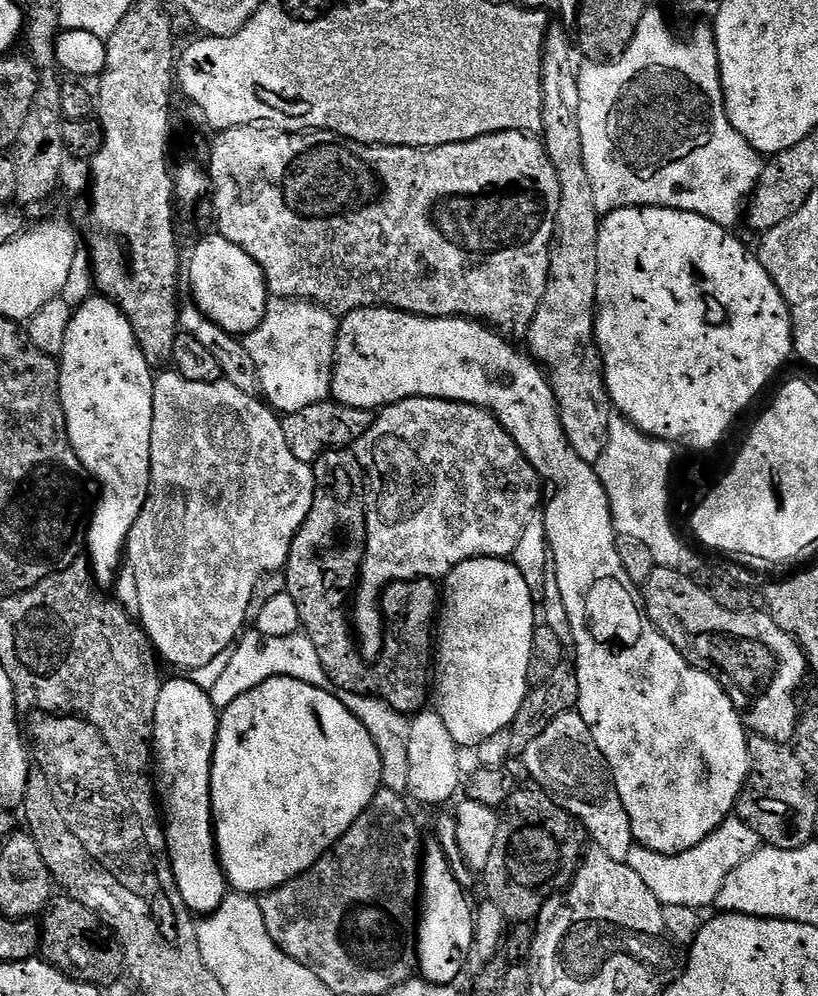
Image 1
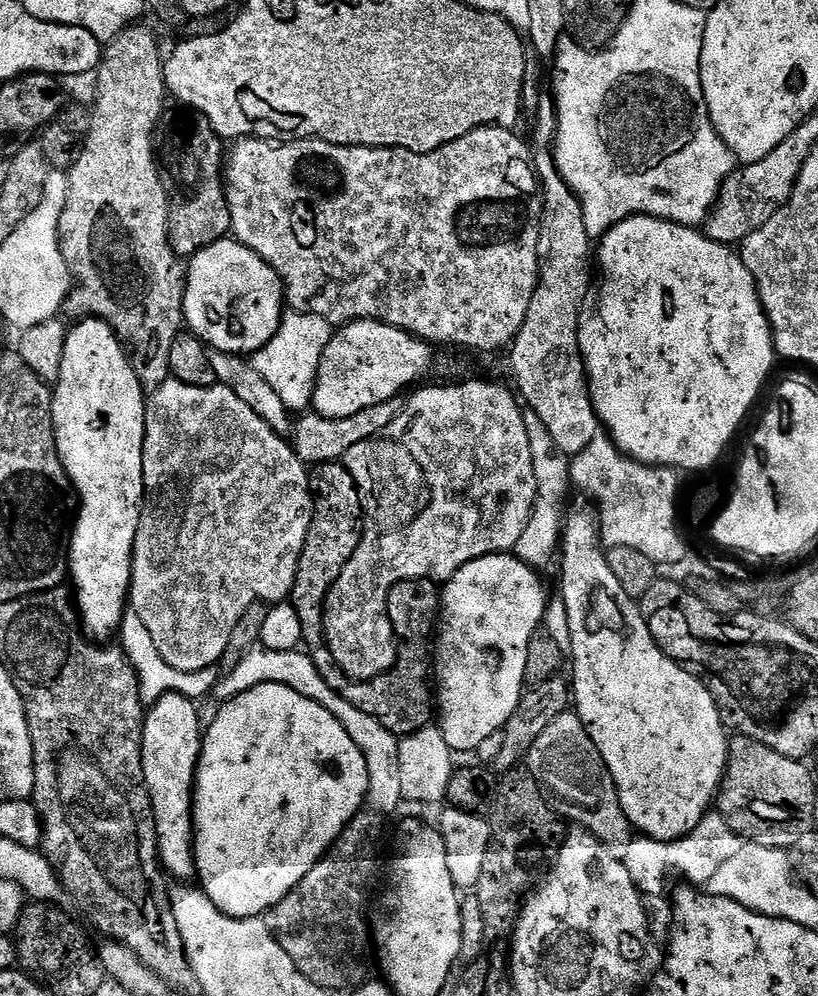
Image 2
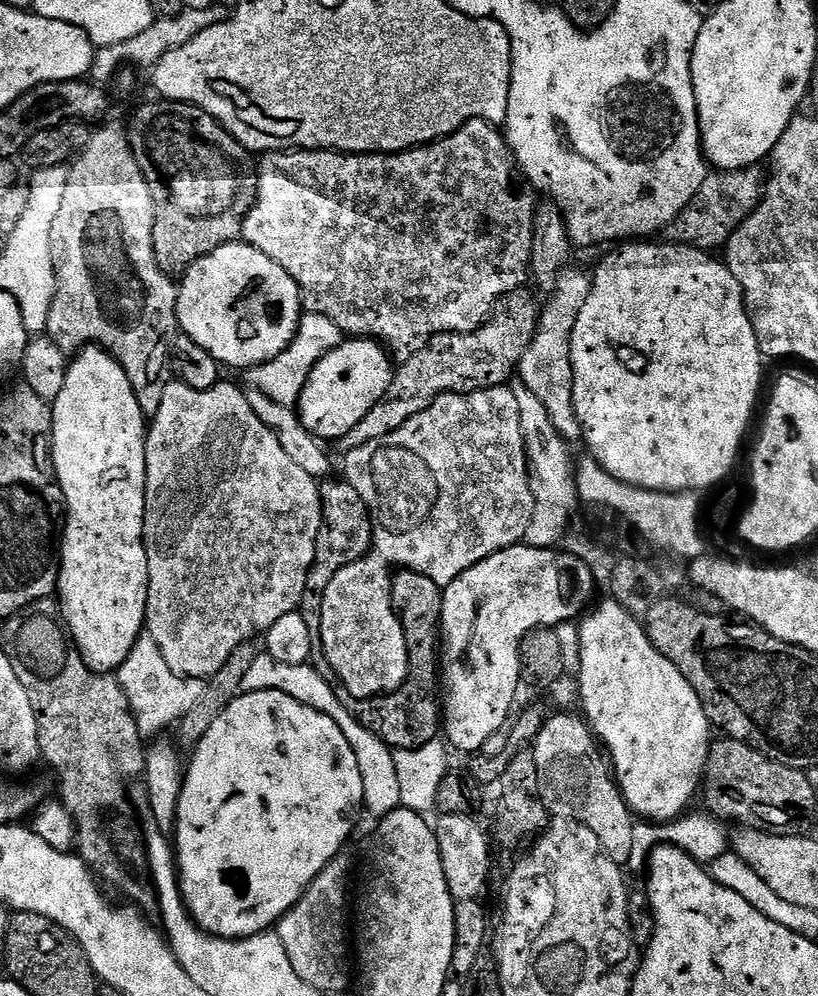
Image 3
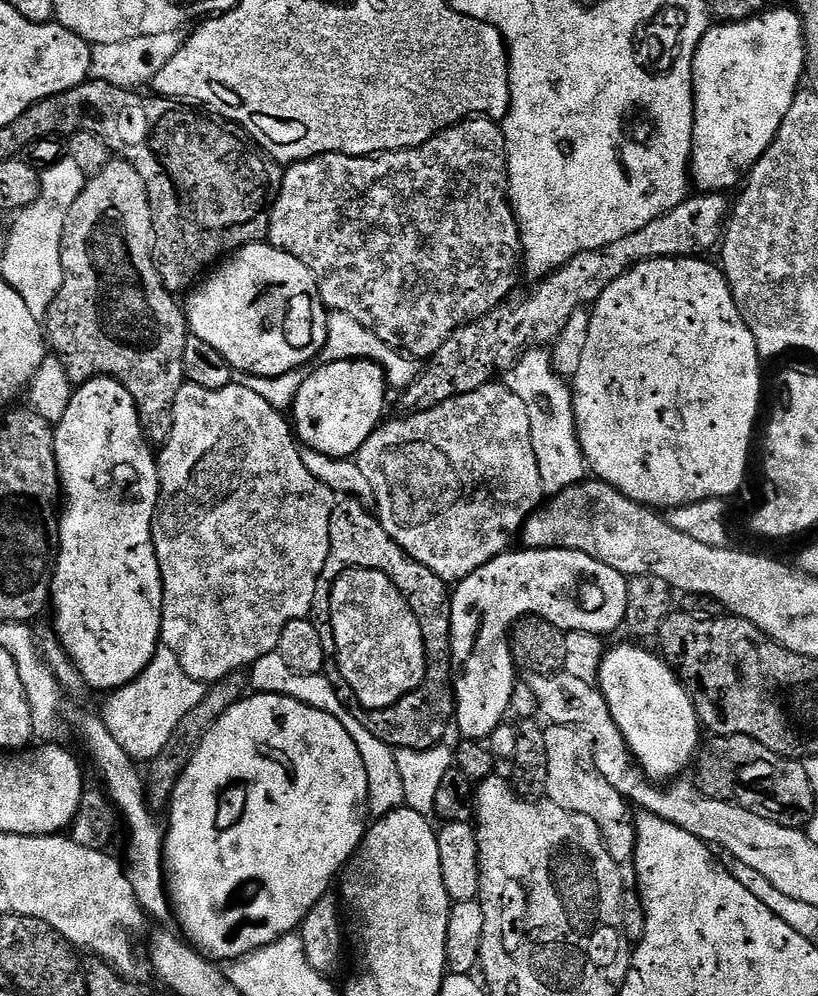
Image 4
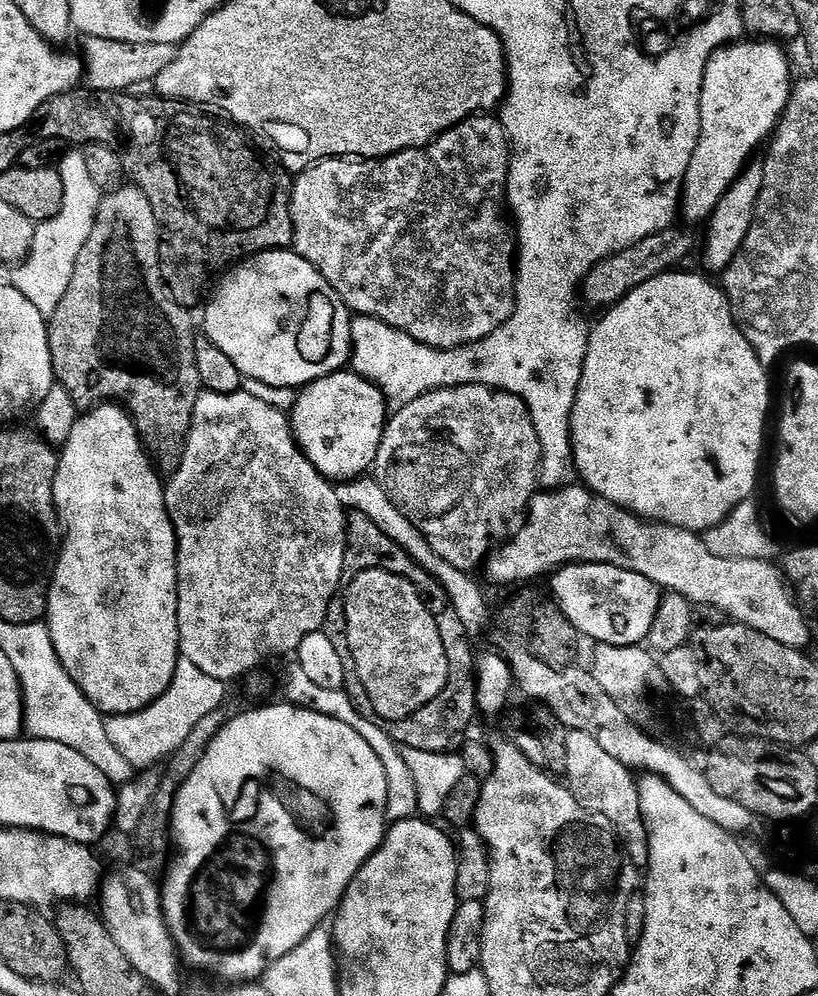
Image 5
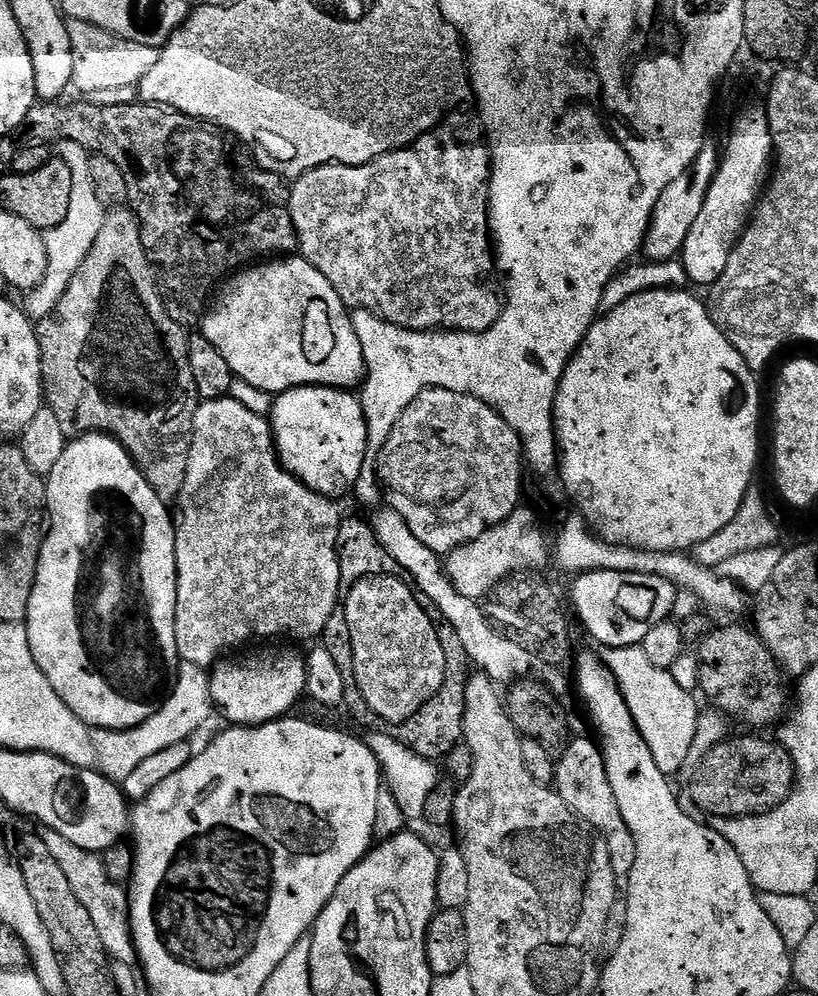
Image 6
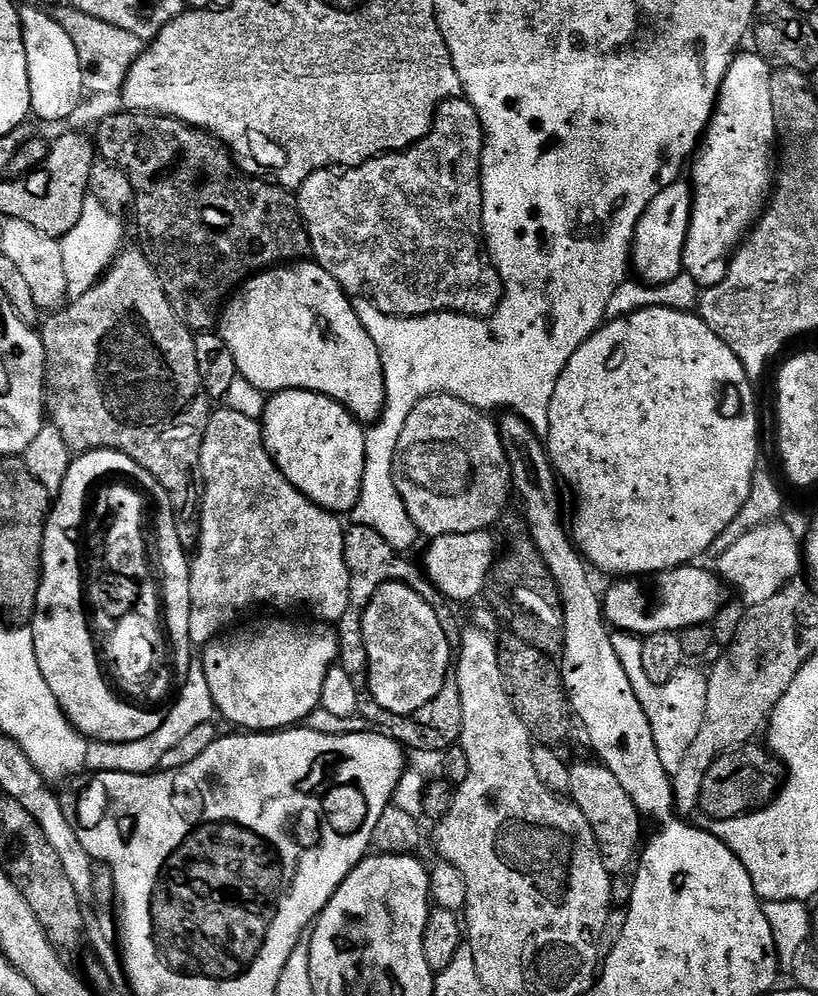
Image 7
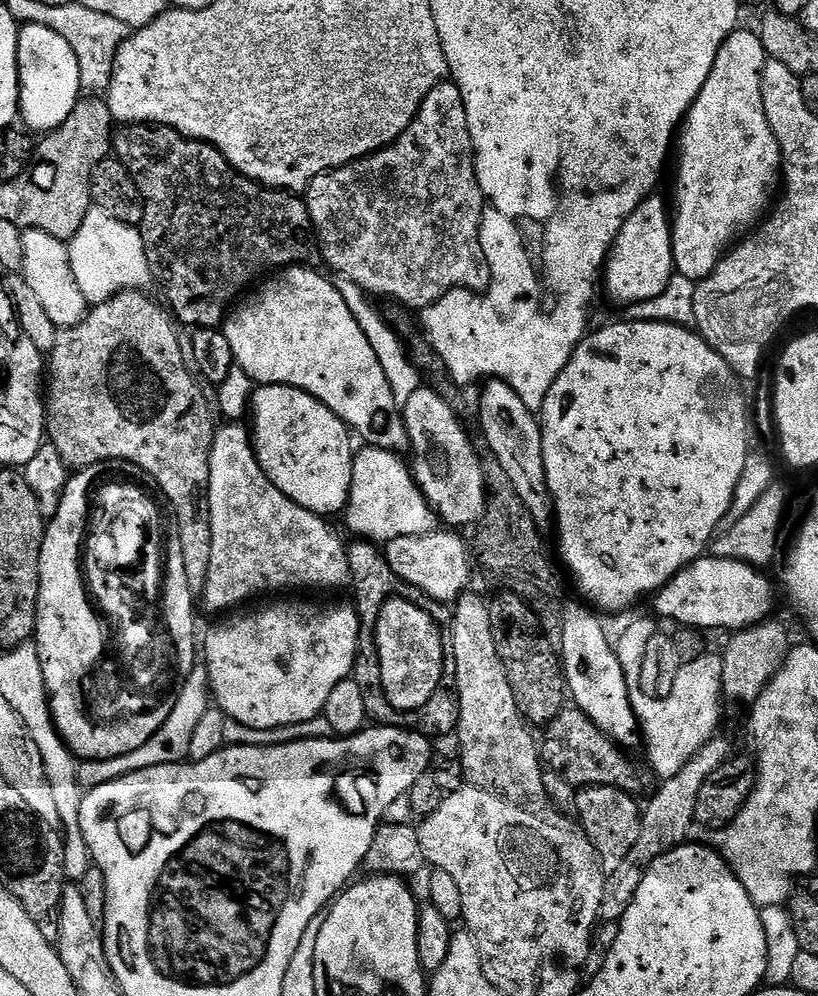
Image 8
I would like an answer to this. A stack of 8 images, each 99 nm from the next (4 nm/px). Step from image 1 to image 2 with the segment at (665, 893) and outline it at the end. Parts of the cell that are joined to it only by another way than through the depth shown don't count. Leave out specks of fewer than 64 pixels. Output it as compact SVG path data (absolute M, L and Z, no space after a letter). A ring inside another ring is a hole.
M711 819L701 820L695 832L688 833L681 840L650 840L647 838L633 838L629 848L623 852L622 859L626 870L630 870L630 878L636 883L645 897L660 896L664 887L668 884L671 876L681 876L681 881L692 886L707 885L708 880L730 858L736 853L738 838L731 830L723 826L717 826L711 832Z

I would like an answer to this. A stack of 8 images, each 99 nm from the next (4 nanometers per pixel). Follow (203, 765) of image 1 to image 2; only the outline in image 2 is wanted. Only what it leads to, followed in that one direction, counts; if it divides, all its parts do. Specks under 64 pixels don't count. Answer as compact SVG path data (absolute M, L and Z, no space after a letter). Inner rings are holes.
M166 693L147 709L140 743L144 785L148 787L156 823L156 848L160 851L163 871L176 882L188 882L197 875L192 798L196 786L196 767L200 765L202 724L200 728L200 716L195 706L185 696Z

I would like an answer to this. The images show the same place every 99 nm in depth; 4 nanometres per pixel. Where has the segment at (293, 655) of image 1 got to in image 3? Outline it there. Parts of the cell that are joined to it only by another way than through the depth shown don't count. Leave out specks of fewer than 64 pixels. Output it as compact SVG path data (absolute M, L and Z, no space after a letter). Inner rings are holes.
M257 654L249 672L246 673L246 678L242 678L242 693L246 692L281 692L314 710L326 713L342 730L345 739L356 752L364 779L363 807L367 811L369 808L376 818L383 818L395 808L401 807L398 770L392 752L383 740L377 738L364 725L359 715L352 716L351 710L336 697L335 690L324 681L322 673L315 672L308 664L287 664L278 662L273 656Z

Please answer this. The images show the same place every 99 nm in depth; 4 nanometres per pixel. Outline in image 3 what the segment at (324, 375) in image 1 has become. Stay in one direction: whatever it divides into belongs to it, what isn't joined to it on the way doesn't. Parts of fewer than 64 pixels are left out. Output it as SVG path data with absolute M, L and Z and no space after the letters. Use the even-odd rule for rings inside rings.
M317 312L305 313L301 317L300 328L291 346L278 358L252 367L252 380L248 386L262 392L278 404L295 407L314 366L325 354L340 345L343 338L340 327L330 317Z

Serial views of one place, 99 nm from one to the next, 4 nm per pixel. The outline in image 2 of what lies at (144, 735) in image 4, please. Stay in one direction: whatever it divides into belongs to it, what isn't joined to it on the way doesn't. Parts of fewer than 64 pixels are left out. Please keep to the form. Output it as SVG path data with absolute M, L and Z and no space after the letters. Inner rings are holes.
M132 607L125 609L123 622L120 624L118 640L124 655L131 662L132 668L135 669L136 676L139 678L140 700L146 706L155 704L168 692L178 693L191 700L199 700L198 698L207 693L209 695L215 689L222 675L218 666L206 667L204 670L192 672L176 670L170 666L162 658L162 654L158 653L158 648L154 645L150 632L143 625L142 618L138 617L138 612Z

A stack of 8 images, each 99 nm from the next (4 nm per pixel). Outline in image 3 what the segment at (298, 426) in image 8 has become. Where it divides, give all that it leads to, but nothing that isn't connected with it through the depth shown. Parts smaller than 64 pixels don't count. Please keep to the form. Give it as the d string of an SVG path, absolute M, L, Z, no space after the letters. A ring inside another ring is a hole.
M371 338L345 339L325 354L309 375L298 403L299 418L307 435L320 442L323 442L322 440L338 442L346 434L350 434L350 430L354 430L354 426L358 426L358 422L362 422L362 418L366 418L370 410L374 410L374 406L391 386L394 375L394 363L392 364L391 359L393 360L393 357L386 351L385 345Z

